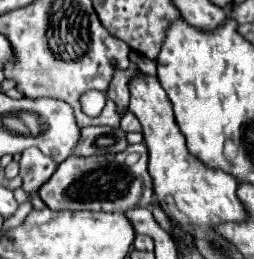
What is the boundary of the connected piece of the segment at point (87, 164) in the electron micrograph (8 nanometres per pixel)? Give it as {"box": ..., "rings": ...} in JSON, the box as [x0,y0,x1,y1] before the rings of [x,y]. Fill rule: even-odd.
{"box":[40,144,154,212],"rings":[[[134,144],[120,154],[104,154],[104,156],[70,156],[66,158],[54,172],[52,180],[40,188],[40,198],[50,206],[50,210],[104,210],[104,212],[126,212],[130,208],[148,206],[154,200],[152,178],[148,174],[148,148],[144,144]],[[128,156],[136,156],[134,162],[128,162]]]}

